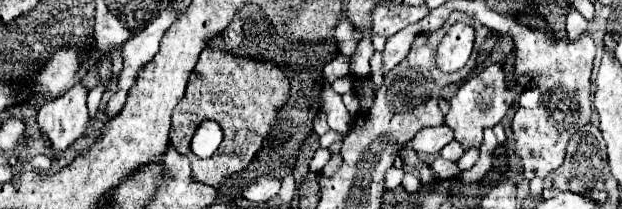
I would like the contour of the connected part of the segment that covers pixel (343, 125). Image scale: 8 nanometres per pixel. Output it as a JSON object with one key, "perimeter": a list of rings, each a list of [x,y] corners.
{"perimeter":[[[327,85],[327,87],[321,91],[321,101],[319,101],[319,103],[321,103],[321,113],[323,113],[323,115],[327,117],[327,121],[329,121],[329,127],[331,127],[331,129],[339,129],[341,135],[345,137],[345,133],[349,133],[353,121],[351,121],[345,105],[343,105],[343,101],[341,101],[341,95],[335,93],[335,91]]]}

